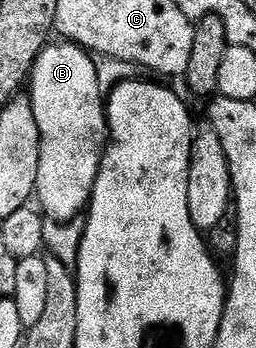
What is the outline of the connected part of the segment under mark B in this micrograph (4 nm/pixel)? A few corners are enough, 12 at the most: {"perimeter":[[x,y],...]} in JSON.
{"perimeter":[[49,43],[32,65],[35,199],[69,221],[108,136],[96,61]]}

